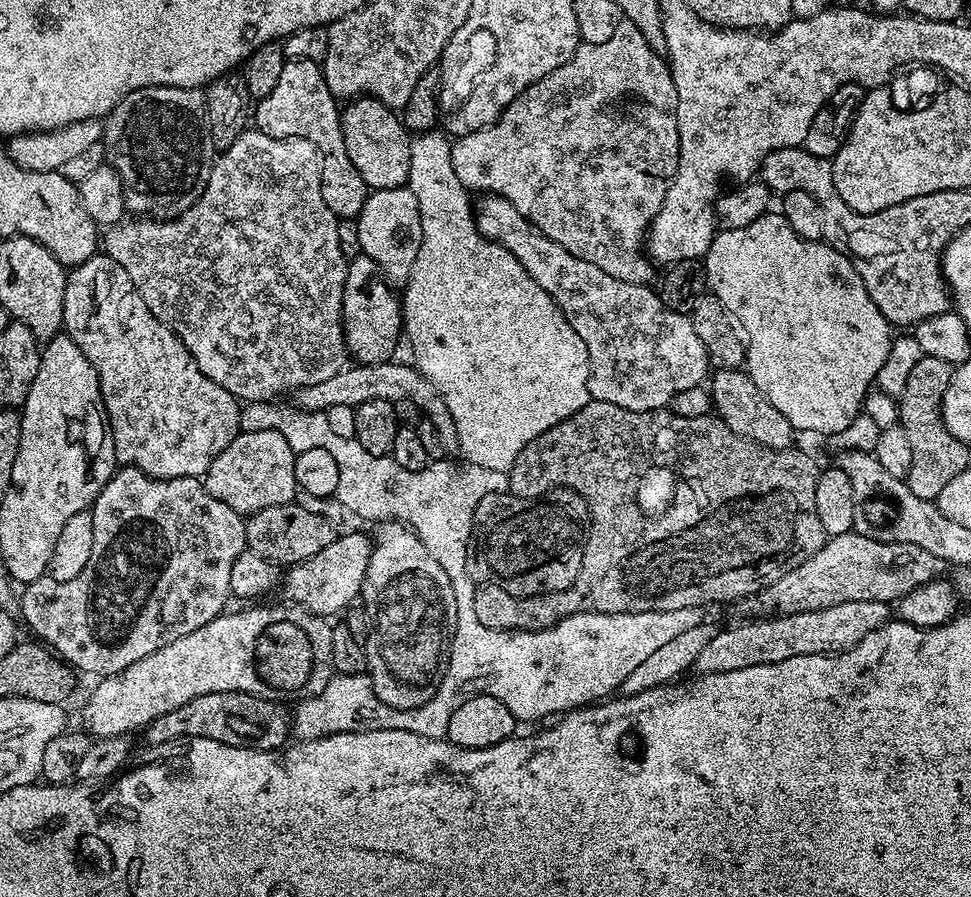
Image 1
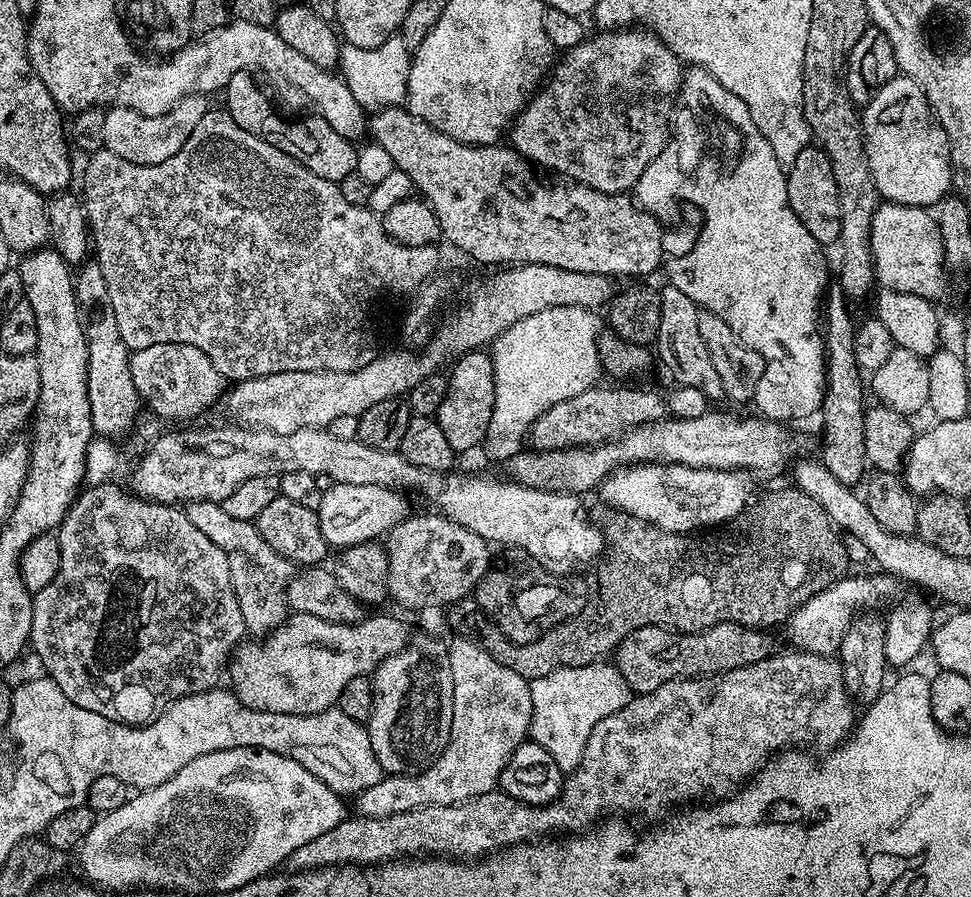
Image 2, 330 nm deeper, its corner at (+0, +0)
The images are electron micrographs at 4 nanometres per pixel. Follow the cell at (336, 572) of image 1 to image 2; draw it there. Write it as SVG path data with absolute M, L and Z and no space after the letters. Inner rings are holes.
M409 515L386 536L388 594L404 608L443 609L459 604L475 593L477 584L490 567L488 541L445 516L428 515L432 516Z

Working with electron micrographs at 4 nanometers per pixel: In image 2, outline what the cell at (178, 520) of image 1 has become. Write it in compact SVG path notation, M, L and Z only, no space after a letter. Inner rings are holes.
M105 482L88 486L72 501L72 506L61 522L58 535L62 562L58 566L58 574L54 574L54 582L46 586L32 597L32 639L31 651L36 651L40 664L48 679L53 680L74 702L74 706L82 706L82 710L94 710L94 714L102 714L102 718L110 718L119 724L139 726L149 724L164 713L168 705L183 696L193 696L195 692L209 692L221 683L222 673L227 669L238 645L245 639L246 629L242 622L242 610L238 610L238 598L234 594L234 586L230 582L230 562L194 522L190 522L187 511L183 507L170 504L154 504L151 500L124 497L122 489L116 482Z

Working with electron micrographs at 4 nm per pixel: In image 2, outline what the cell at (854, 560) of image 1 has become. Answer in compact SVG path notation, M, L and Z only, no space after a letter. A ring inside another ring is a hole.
M647 624L627 636L614 653L614 663L633 693L653 692L671 680L682 680L698 676L713 676L729 672L742 666L750 666L773 655L772 640L767 631L747 628L744 624L715 624L701 632L673 632L657 624Z

